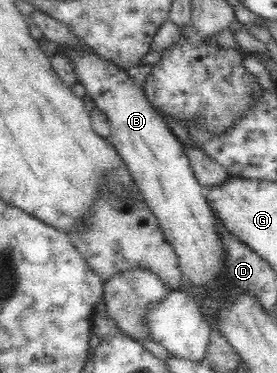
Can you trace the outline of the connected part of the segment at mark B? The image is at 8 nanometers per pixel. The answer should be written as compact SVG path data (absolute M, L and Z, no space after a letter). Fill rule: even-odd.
M64 47L61 54L72 61L74 73L76 73L79 82L86 87L87 95L94 101L96 107L108 117L111 126L108 141L113 144L117 154L128 168L135 186L148 205L148 209L156 215L166 241L174 247L174 253L176 253L178 265L180 265L180 273L182 273L180 290L187 292L192 285L204 287L204 289L221 289L223 281L221 280L223 277L221 270L223 269L225 250L216 230L214 212L210 209L204 194L205 189L194 176L182 142L172 133L162 114L151 106L143 88L132 81L132 77L128 75L125 68L101 58L89 47L84 47L84 50L71 50L70 47Z

